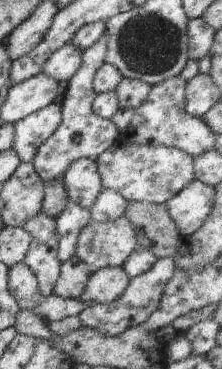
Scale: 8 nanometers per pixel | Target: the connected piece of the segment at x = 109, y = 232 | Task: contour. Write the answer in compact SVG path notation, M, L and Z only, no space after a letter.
M123 216L103 223L91 221L85 229L81 229L77 237L76 256L91 266L93 270L122 267L129 255L139 247L133 225L127 217Z

